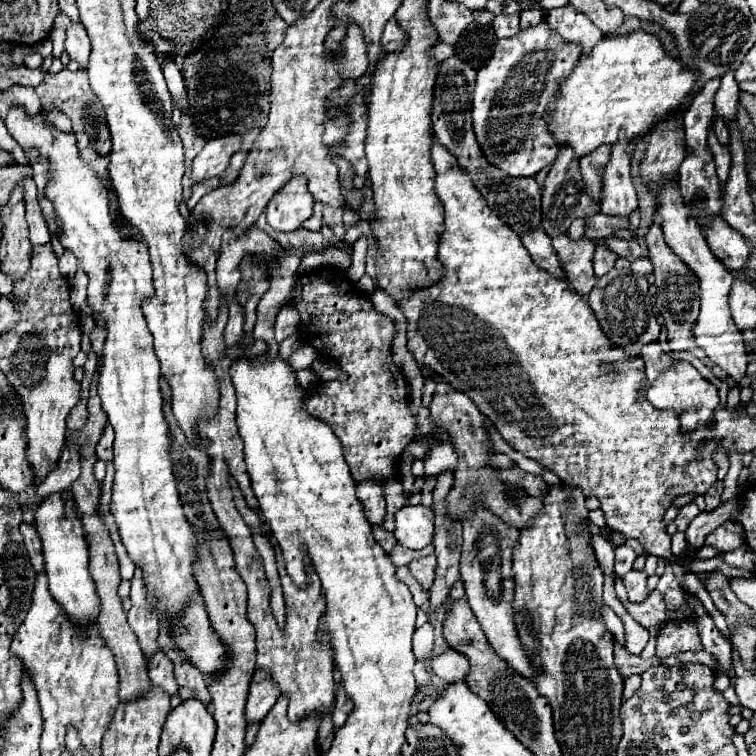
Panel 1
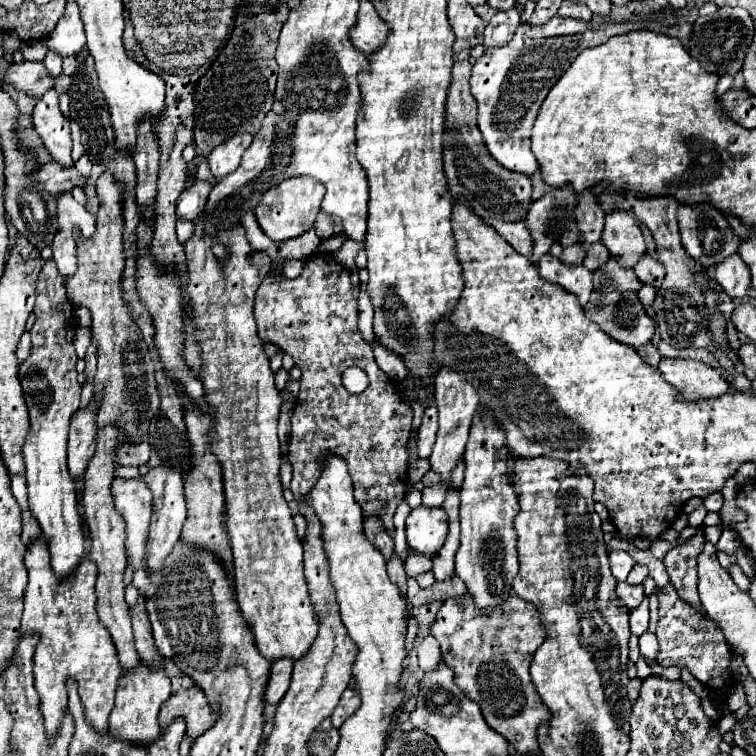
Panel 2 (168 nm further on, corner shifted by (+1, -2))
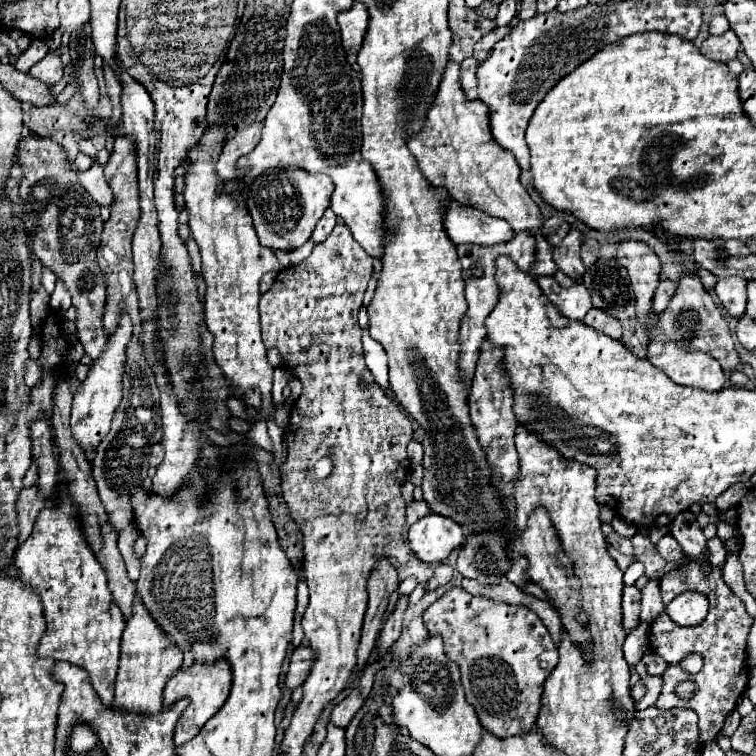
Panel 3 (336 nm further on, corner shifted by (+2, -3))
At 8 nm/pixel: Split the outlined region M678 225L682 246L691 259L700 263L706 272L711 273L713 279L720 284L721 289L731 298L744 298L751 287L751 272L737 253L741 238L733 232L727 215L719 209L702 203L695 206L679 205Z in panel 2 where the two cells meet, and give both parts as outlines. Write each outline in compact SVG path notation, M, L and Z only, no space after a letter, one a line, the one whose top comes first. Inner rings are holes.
M710 204L679 205L678 225L682 246L691 259L700 263L708 273L711 273L717 264L721 264L721 261L738 252L741 238L733 232L727 215L723 215L719 209L710 206Z
M738 253L717 264L711 276L731 299L744 298L751 287L751 272Z

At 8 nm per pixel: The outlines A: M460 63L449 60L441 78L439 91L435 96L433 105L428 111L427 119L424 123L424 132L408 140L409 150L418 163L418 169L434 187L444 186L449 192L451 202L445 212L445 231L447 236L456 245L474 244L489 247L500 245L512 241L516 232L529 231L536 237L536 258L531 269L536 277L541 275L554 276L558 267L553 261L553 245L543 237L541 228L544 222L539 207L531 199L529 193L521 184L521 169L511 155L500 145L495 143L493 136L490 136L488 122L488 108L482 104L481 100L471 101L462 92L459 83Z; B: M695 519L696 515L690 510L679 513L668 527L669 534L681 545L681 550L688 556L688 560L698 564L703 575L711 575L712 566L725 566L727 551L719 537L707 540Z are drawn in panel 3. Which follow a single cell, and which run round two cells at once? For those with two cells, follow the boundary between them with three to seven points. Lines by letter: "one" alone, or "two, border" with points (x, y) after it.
A: two, border (452, 200), (456, 199), (462, 204), (474, 206), (488, 214), (500, 217), (516, 231)
B: two, border (708, 540), (706, 552), (712, 565)

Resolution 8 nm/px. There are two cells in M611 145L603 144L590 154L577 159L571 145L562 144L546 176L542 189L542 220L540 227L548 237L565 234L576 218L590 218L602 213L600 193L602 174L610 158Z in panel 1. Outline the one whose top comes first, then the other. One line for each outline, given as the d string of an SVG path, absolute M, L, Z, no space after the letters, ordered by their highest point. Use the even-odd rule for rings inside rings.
M562 144L555 161L546 176L542 189L542 220L540 227L548 237L556 238L565 234L576 218L590 218L602 213L600 201L587 193L580 170L580 159L575 156L571 145Z
M603 144L580 159L580 170L587 193L600 201L602 174L610 158L611 145Z

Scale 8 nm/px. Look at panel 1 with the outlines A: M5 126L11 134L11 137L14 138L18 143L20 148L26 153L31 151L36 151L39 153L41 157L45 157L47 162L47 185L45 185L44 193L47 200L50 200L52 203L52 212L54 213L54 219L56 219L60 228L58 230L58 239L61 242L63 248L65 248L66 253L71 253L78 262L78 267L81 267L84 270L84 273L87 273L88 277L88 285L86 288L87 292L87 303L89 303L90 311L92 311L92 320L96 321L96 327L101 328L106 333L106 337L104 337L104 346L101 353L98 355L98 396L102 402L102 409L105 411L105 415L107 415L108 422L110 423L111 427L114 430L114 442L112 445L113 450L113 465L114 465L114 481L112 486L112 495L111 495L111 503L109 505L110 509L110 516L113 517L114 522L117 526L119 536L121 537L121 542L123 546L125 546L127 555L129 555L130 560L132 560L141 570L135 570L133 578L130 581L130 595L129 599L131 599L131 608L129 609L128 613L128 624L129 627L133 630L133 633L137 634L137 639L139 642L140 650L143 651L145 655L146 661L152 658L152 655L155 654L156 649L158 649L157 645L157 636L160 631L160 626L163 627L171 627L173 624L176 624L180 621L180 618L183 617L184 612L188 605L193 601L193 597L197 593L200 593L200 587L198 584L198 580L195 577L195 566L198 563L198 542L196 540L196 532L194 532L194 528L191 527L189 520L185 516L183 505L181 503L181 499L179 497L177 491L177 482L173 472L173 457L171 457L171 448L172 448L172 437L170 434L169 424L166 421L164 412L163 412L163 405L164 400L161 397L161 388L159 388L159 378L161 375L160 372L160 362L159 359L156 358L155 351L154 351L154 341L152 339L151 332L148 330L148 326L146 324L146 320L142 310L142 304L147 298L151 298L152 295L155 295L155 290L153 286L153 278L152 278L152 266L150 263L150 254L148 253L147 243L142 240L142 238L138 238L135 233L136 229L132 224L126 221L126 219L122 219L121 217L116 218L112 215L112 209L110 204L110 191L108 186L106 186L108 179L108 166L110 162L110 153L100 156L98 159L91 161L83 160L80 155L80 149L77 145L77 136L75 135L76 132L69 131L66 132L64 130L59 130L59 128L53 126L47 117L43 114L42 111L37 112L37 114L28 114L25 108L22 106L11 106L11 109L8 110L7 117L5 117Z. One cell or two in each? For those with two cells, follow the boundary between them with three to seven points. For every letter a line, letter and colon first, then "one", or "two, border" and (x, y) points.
A: two, border (141, 569), (145, 596), (152, 605), (151, 609), (160, 625)

